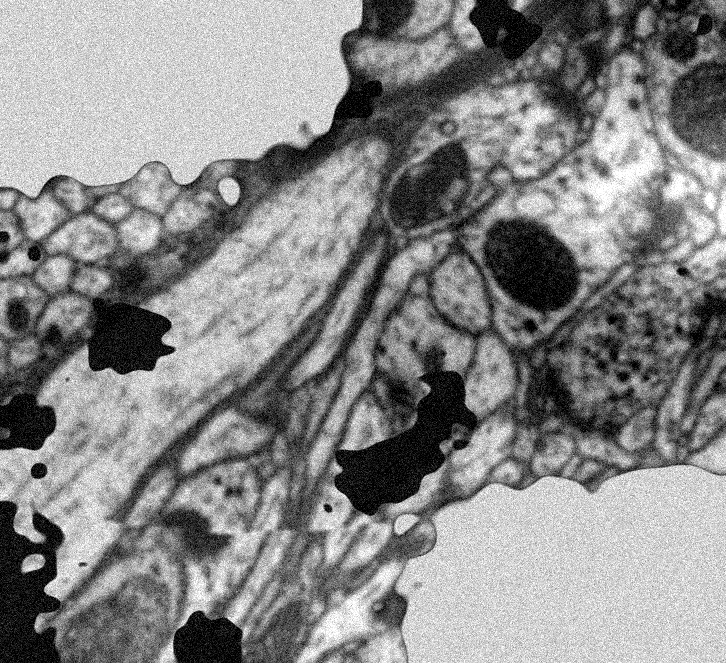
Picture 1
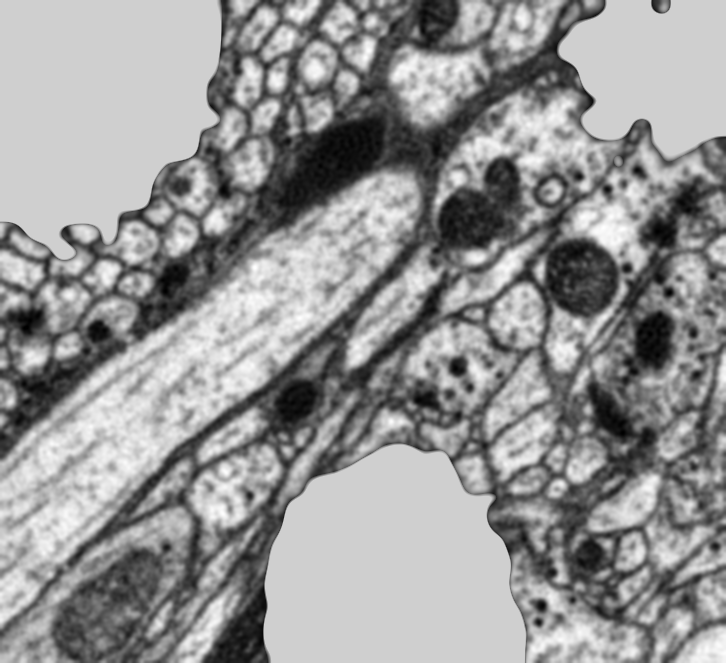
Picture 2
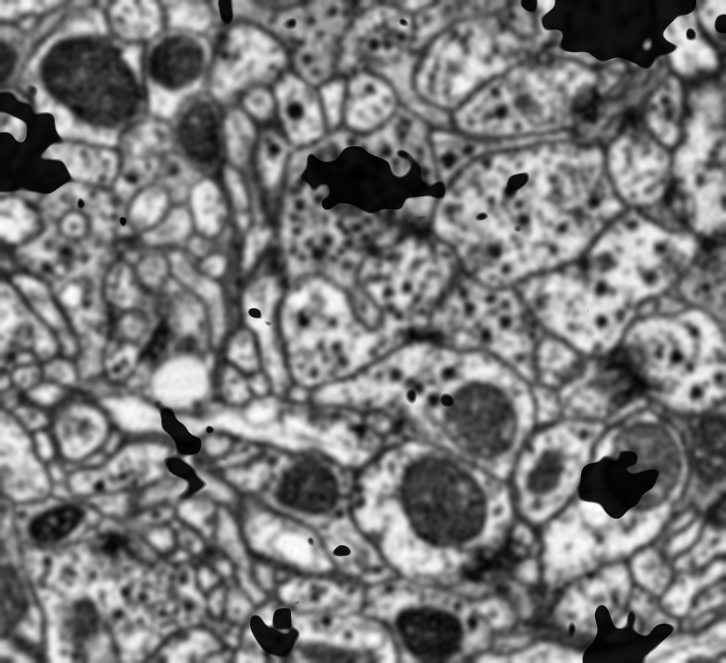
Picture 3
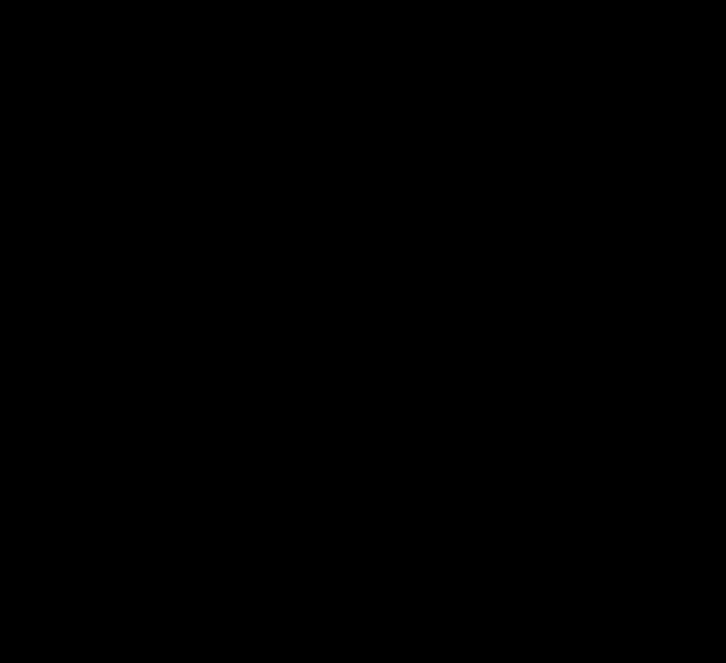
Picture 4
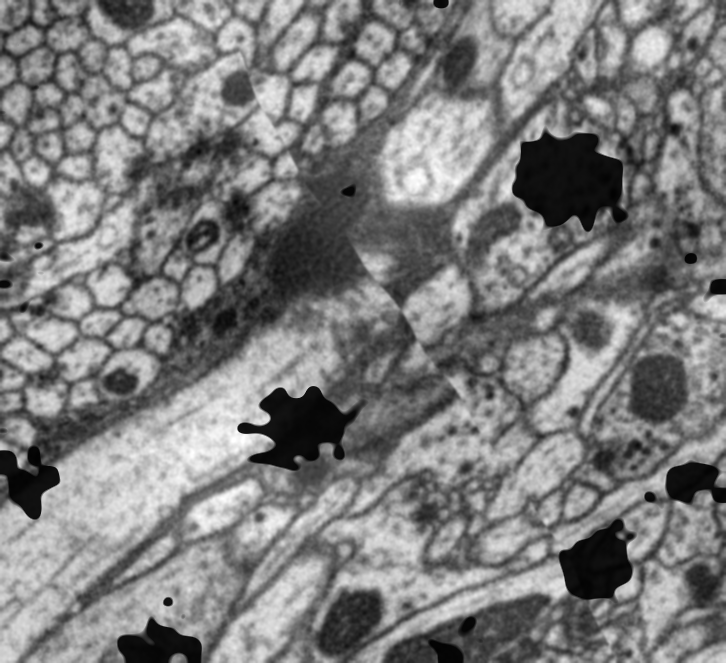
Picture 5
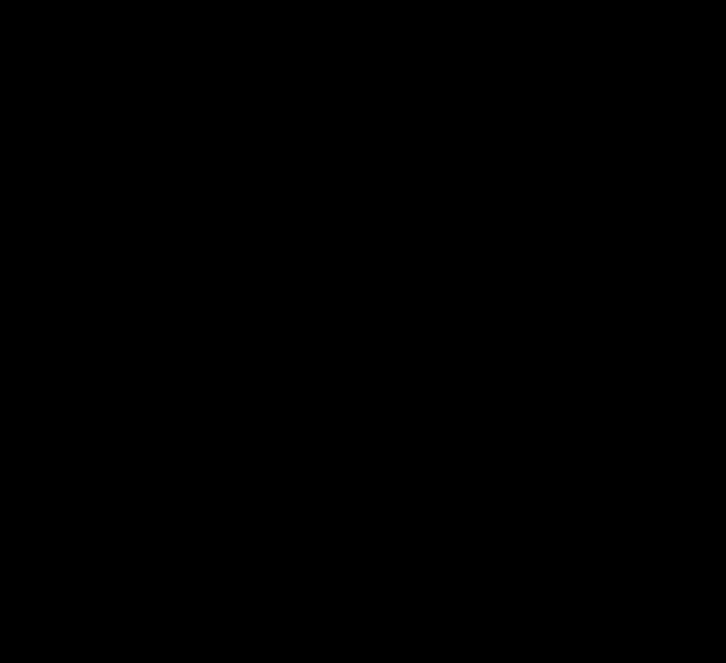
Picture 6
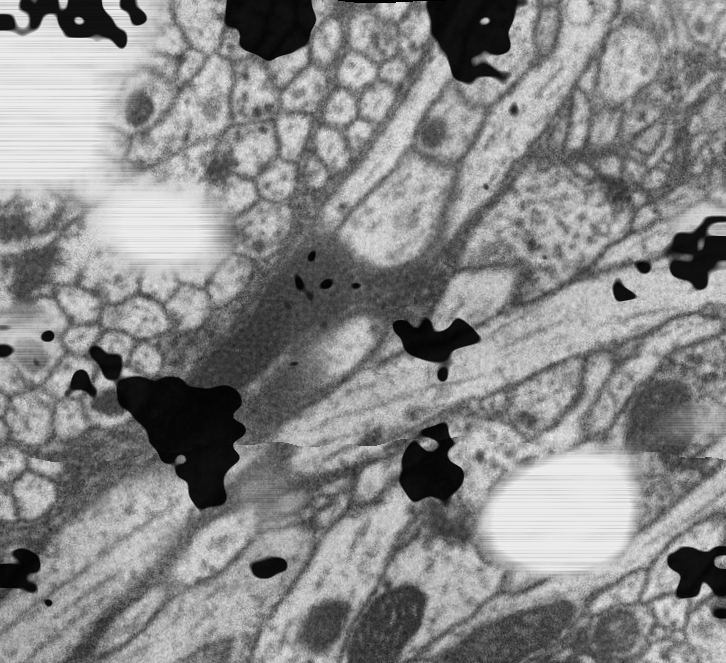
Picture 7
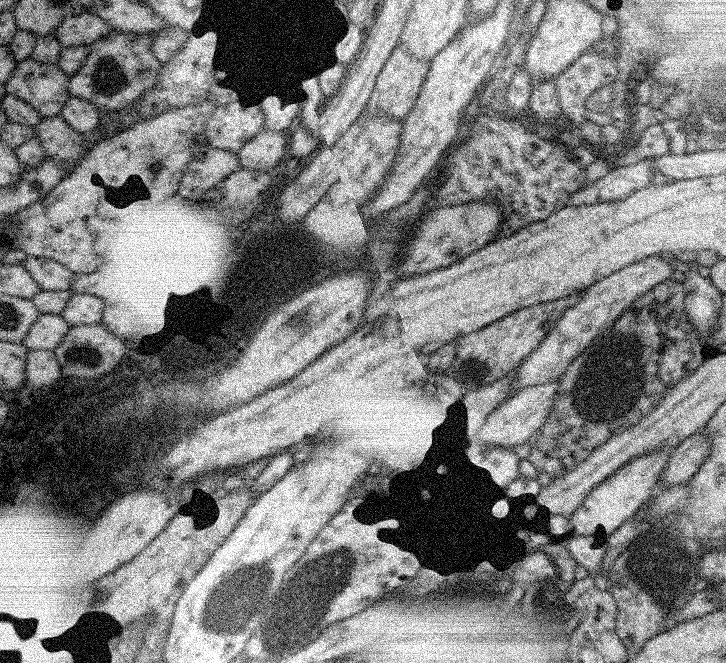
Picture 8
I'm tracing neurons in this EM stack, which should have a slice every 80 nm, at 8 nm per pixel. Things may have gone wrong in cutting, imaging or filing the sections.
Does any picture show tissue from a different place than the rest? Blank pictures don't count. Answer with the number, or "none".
3

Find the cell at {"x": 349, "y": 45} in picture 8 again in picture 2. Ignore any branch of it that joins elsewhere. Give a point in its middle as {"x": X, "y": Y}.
{"x": 360, "y": 54}

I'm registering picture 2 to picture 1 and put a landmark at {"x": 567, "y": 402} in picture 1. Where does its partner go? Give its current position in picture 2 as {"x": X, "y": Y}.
{"x": 606, "y": 404}

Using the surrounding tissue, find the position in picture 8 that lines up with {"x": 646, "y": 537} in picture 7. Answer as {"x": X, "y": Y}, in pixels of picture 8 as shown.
{"x": 561, "y": 483}

